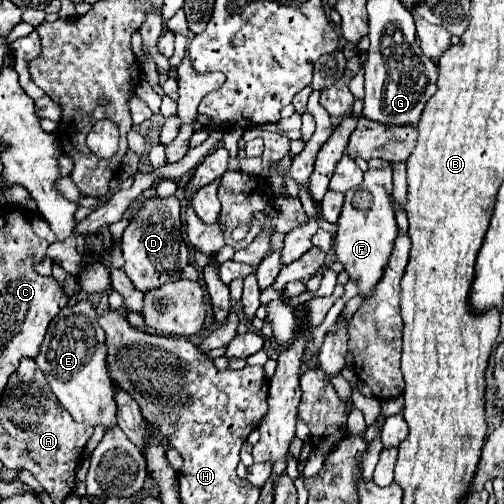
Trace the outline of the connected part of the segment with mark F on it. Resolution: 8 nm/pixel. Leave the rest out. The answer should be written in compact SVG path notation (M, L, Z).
M385 166L381 170L367 170L361 190L371 194L371 206L367 210L359 210L353 206L353 198L357 190L349 190L345 194L343 212L339 216L339 230L335 234L335 252L337 260L343 262L347 274L357 280L359 294L369 296L373 286L379 282L383 268L389 260L393 250L393 242L397 238L397 224L395 224L395 210L393 210L393 166Z

